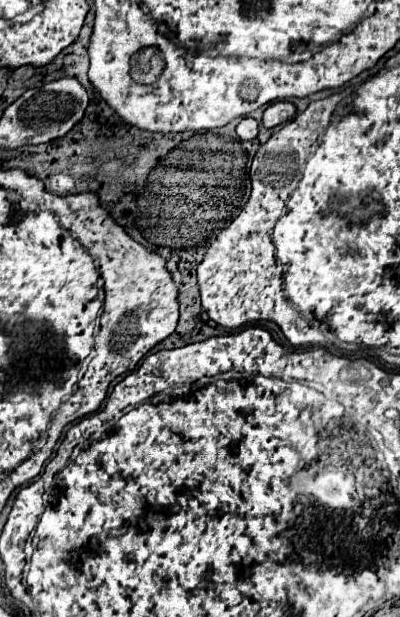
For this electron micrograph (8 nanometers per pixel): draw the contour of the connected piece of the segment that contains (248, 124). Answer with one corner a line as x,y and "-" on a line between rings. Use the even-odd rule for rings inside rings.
250,116
242,118
240,124
236,126
236,134
238,134
240,140
254,140
256,134
258,134
258,122

